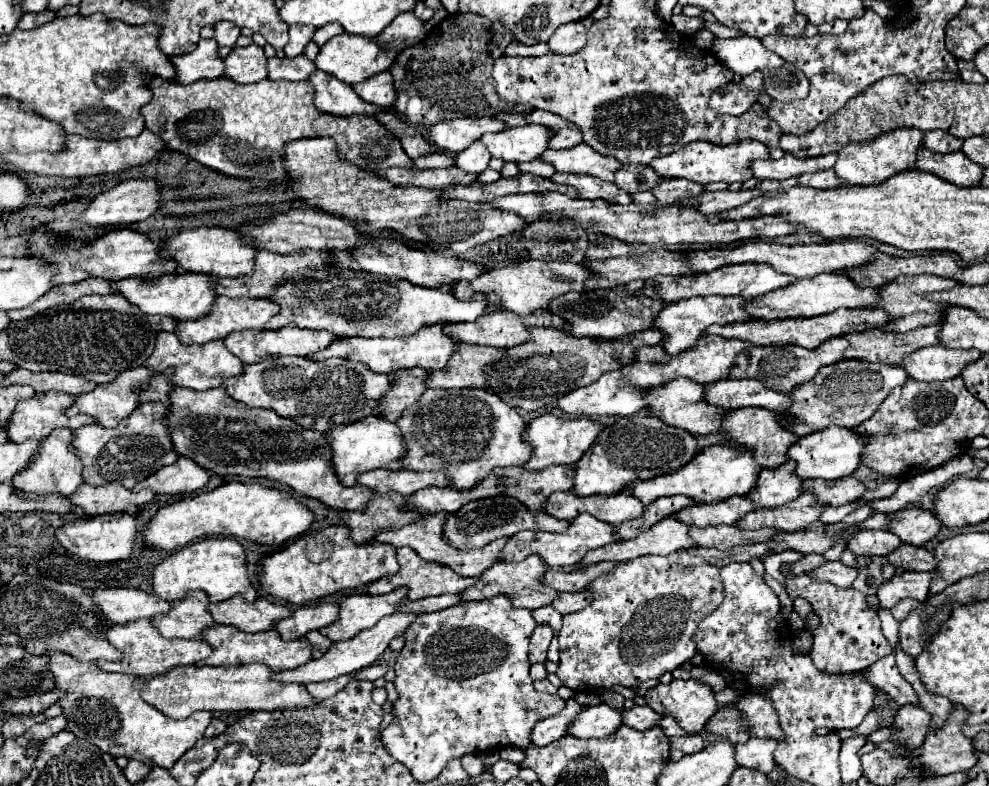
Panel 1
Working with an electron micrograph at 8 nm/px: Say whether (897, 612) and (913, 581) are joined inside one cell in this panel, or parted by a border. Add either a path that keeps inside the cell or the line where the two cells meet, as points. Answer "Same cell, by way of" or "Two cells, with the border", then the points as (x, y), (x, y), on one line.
Two cells, with the border (891, 609), (894, 606), (896, 606), (896, 604), (898, 604), (900, 600), (903, 599), (914, 599), (918, 602), (921, 602), (922, 605)

